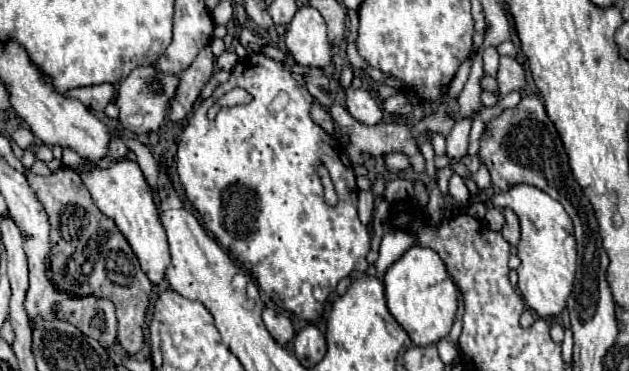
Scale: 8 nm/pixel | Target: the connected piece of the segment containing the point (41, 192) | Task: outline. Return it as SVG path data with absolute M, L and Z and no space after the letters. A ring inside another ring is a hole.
M62 167L62 169L54 171L48 177L34 175L32 171L22 171L22 173L26 175L26 179L28 179L30 187L34 189L36 197L44 203L44 209L46 209L46 213L50 217L50 225L52 225L52 231L50 231L50 239L52 239L52 269L50 269L50 279L54 279L54 285L58 289L70 291L72 295L102 295L102 297L110 299L116 305L118 341L120 341L122 349L128 355L138 353L142 349L142 345L144 345L142 325L144 325L144 317L146 317L146 309L148 309L148 299L150 299L152 283L144 275L144 271L140 269L138 257L132 251L130 243L120 233L120 229L114 225L114 221L108 219L106 215L102 215L98 211L98 207L90 199L90 193L86 191L82 179L78 177L76 171L72 171L68 167Z

